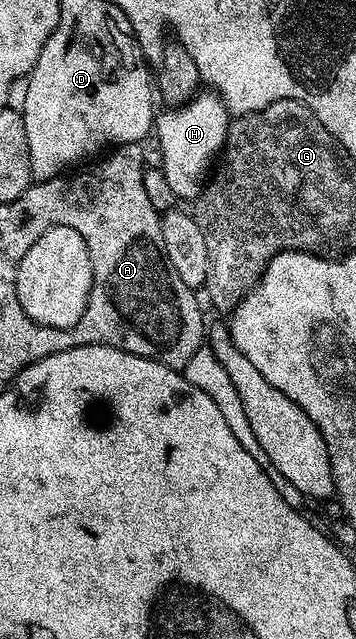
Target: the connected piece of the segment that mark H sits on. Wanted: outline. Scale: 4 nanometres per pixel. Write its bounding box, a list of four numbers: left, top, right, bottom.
[155,92,231,200]

